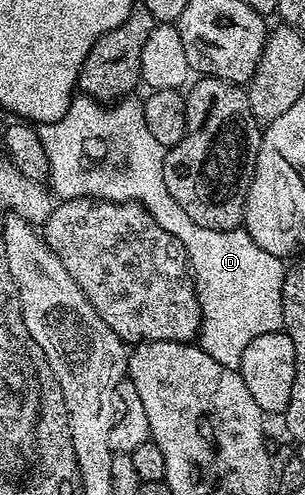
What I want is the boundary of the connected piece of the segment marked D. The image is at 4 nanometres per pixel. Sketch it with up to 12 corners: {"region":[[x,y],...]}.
{"region":[[144,103],[38,129],[57,198],[137,201],[188,252],[198,344],[239,370],[284,328],[286,265],[166,191]]}

